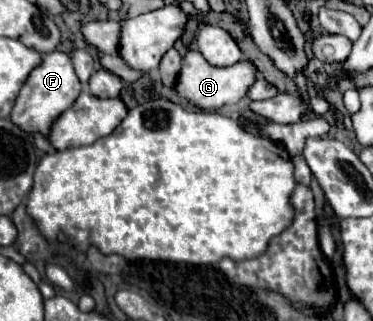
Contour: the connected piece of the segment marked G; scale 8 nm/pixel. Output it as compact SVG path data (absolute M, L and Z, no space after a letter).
M189 49L185 53L185 57L183 57L183 67L181 67L179 75L177 75L175 91L177 91L177 95L181 99L185 99L187 103L191 103L197 109L217 111L223 105L237 103L247 93L247 89L253 85L255 77L257 77L255 67L249 61L235 63L233 67L213 67L213 65L209 65L205 61L205 57L199 51Z

